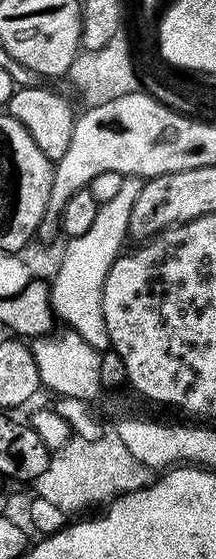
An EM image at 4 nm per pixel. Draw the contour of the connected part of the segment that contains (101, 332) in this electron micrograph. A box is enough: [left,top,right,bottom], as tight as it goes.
[49,175,144,351]

